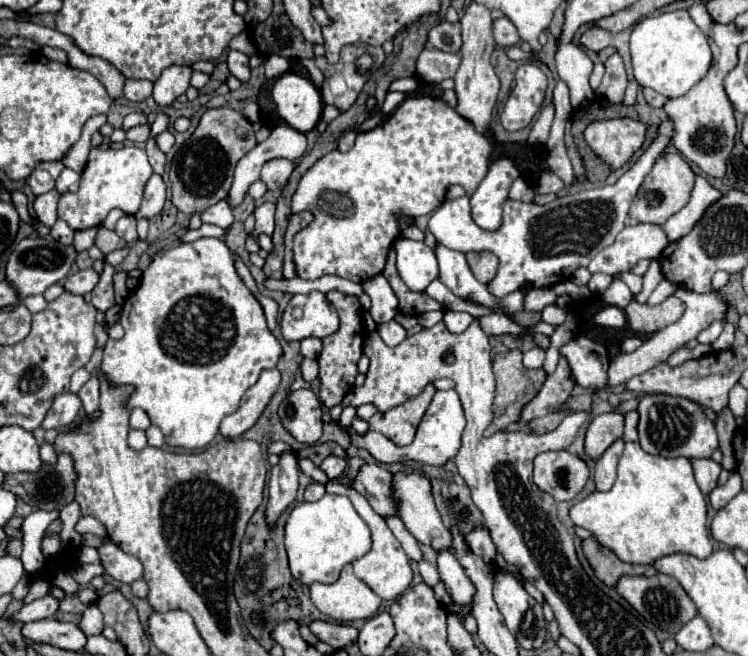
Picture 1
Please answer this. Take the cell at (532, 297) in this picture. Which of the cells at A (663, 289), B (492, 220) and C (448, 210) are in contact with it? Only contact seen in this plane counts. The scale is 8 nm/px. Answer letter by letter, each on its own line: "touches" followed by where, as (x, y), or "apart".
A: apart
B: apart
C: touches (542, 286)

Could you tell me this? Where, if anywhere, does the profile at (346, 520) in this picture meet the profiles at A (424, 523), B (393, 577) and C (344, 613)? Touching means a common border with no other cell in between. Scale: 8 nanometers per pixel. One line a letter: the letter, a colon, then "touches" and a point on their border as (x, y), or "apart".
A: apart
B: touches (360, 517)
C: touches (333, 581)

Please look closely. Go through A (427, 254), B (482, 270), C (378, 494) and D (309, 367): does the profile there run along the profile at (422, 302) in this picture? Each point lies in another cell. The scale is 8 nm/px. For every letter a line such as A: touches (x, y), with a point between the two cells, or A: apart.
A: touches (400, 276)
B: apart
C: apart
D: apart

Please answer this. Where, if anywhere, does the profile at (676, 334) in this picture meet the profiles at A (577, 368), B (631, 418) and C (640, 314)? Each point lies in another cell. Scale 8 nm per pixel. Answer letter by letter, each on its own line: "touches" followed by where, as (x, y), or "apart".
A: touches (607, 372)
B: apart
C: touches (675, 321)

